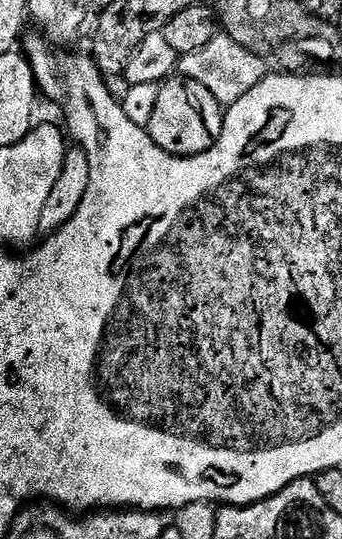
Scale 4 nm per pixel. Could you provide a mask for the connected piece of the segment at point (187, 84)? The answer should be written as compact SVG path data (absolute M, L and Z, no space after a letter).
M170 77L157 88L155 109L147 128L149 135L163 149L172 155L198 155L219 137L225 120L222 104L204 85L194 79Z

